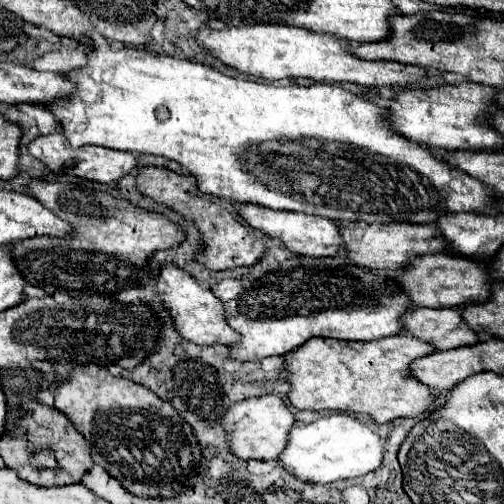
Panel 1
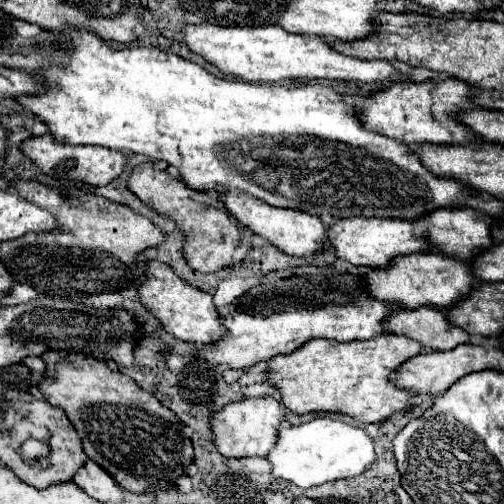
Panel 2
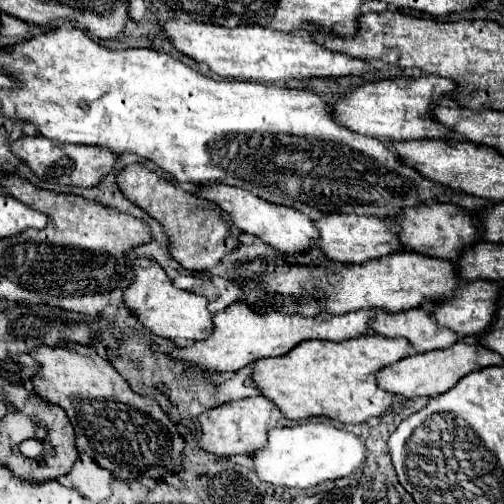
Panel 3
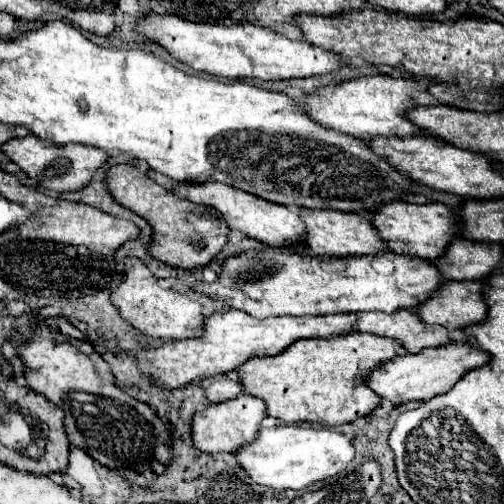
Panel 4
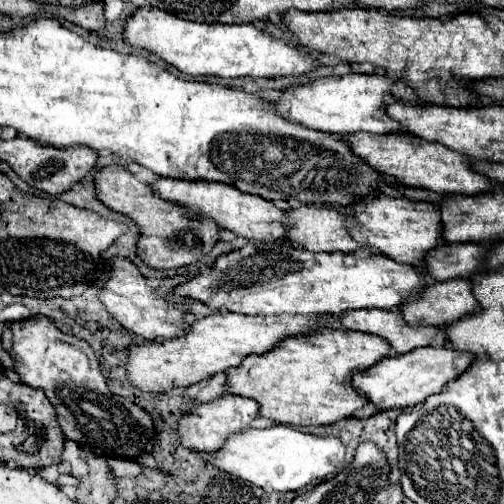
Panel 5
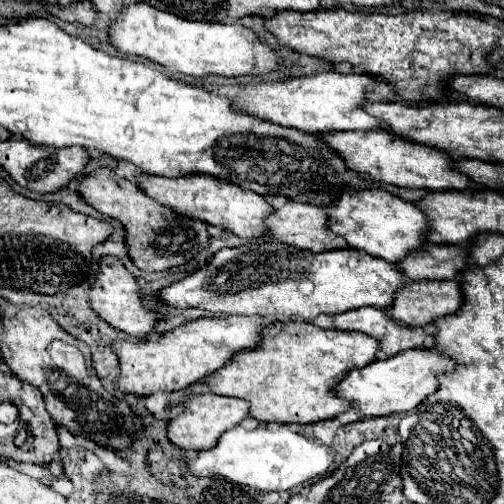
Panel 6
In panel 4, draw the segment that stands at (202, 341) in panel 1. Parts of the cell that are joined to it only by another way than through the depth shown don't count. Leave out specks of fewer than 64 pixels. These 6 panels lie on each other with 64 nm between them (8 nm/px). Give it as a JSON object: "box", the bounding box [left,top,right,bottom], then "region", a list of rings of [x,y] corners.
{"box":[110,258,202,342],"region":[[[124,258],[124,280],[110,290],[110,302],[118,308],[120,316],[136,330],[150,338],[160,338],[164,342],[176,342],[186,338],[196,338],[202,332],[202,306],[190,300],[186,294],[166,290],[158,286],[154,274],[138,258]]]}

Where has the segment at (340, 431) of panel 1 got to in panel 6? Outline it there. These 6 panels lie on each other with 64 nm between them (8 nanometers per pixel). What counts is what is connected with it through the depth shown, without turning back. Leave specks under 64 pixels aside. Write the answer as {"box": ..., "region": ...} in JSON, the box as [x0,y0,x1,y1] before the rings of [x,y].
{"box":[186,424,334,492],"region":[[[280,424],[276,430],[258,426],[256,430],[244,430],[242,426],[230,428],[220,436],[218,444],[208,450],[186,452],[186,466],[196,478],[220,476],[232,484],[250,486],[260,492],[284,492],[310,478],[324,476],[334,462],[334,450],[330,446],[320,446],[306,440],[302,434],[296,434],[286,424]]]}

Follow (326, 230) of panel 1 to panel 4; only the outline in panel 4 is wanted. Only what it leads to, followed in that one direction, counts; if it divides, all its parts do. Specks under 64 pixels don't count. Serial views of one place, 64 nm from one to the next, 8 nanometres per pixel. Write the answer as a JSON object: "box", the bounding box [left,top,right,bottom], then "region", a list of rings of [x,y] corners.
{"box":[168,182,304,246],"region":[[[184,182],[178,184],[174,188],[168,188],[168,192],[176,194],[176,196],[184,196],[186,200],[194,202],[194,204],[202,204],[202,206],[210,206],[214,208],[228,224],[230,230],[240,230],[246,236],[264,242],[268,246],[290,246],[300,242],[302,234],[304,234],[304,224],[300,220],[300,216],[292,210],[288,210],[286,206],[280,204],[272,204],[264,198],[258,198],[250,192],[242,192],[236,190],[228,184],[220,184],[220,182],[204,182],[204,184],[194,184],[194,182]]]}

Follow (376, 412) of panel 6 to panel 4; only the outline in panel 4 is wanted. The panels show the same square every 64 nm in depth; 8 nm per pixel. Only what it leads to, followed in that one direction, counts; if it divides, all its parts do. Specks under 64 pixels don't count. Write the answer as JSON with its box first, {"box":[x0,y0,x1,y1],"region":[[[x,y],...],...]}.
{"box":[366,342,488,406],"region":[[[452,342],[452,344],[440,346],[440,348],[424,348],[418,354],[404,354],[400,358],[392,358],[392,360],[380,364],[376,370],[372,370],[366,378],[366,384],[376,394],[380,394],[380,398],[392,402],[394,406],[406,404],[412,400],[426,402],[432,396],[448,392],[460,380],[460,376],[464,376],[472,368],[478,368],[486,362],[488,362],[486,352],[476,350],[468,344]]]}

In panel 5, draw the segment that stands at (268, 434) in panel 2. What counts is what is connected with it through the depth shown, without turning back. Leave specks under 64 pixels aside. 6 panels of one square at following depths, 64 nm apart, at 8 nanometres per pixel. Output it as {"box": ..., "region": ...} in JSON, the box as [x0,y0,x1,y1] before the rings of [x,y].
{"box":[176,396,258,452],"region":[[[222,396],[216,398],[212,402],[198,402],[192,406],[192,410],[180,418],[176,434],[178,440],[184,448],[188,450],[196,450],[196,452],[216,452],[224,440],[234,434],[240,432],[244,428],[250,426],[250,422],[258,416],[258,402],[250,400],[250,398],[242,398],[242,396]]]}

